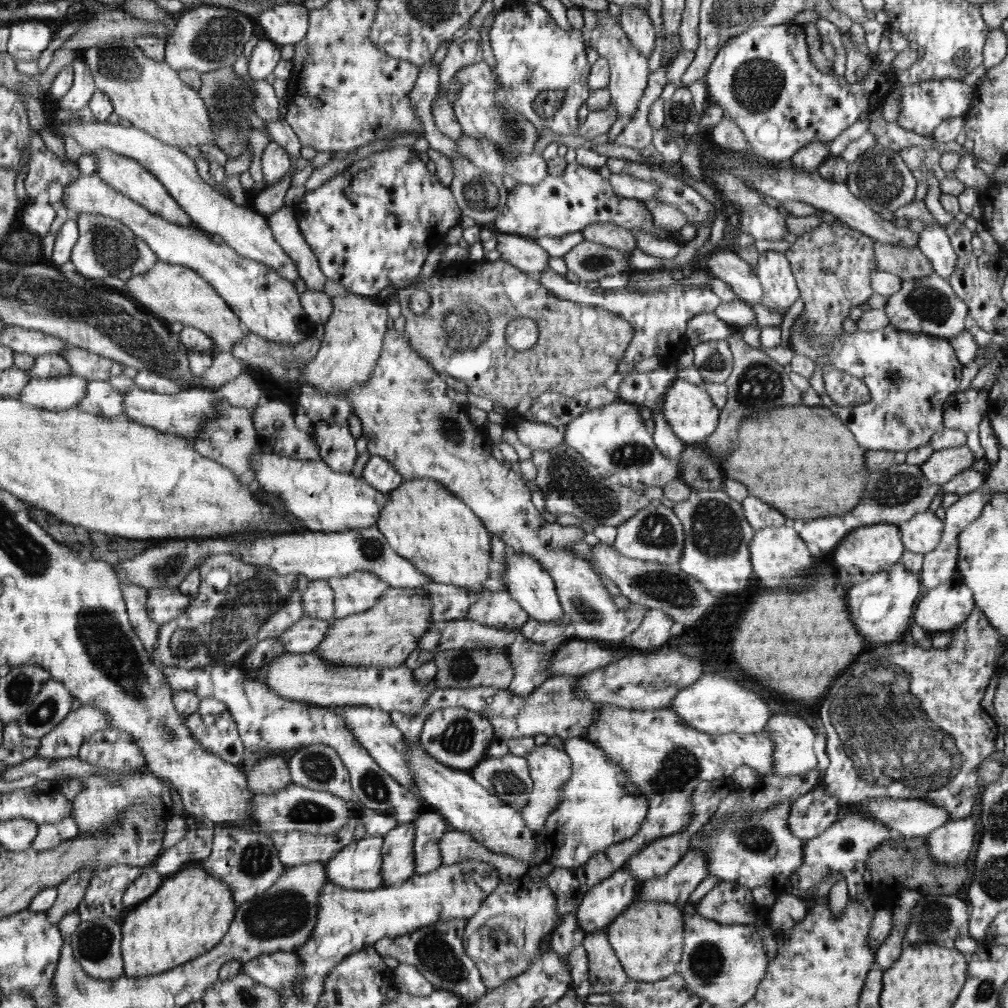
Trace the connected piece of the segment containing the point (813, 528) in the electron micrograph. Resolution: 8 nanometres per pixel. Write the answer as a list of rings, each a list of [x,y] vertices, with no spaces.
[[[832,516],[832,518],[816,518],[804,524],[799,536],[806,544],[818,546],[822,552],[834,550],[840,540],[848,534],[842,518]]]

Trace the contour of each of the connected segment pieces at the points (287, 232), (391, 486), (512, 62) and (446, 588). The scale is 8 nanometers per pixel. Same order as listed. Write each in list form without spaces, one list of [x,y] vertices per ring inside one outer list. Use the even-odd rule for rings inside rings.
[[[284,205],[278,212],[267,218],[267,223],[274,235],[274,240],[294,261],[299,276],[304,280],[307,288],[323,291],[326,278],[319,268],[318,259],[300,232],[293,208]]]
[[[372,455],[364,466],[362,478],[385,495],[393,493],[405,480],[388,459]]]
[[[522,4],[504,8],[494,17],[488,32],[496,60],[494,76],[497,76],[498,108],[524,114],[538,130],[552,130],[554,134],[566,136],[576,131],[578,108],[588,98],[590,64],[586,60],[586,46],[580,29],[570,32],[558,28],[554,18],[541,4]],[[565,90],[565,100],[558,112],[548,118],[541,117],[533,107],[533,100],[540,91]]]
[[[442,583],[418,586],[433,599],[433,622],[450,622],[466,619],[471,605],[471,592],[466,587]]]

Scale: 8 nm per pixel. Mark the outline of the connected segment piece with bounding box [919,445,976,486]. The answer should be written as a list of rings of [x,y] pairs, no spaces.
[[[965,445],[934,451],[934,454],[919,467],[922,475],[926,476],[928,482],[943,486],[956,474],[970,469],[970,465],[974,461],[976,461],[974,454]]]

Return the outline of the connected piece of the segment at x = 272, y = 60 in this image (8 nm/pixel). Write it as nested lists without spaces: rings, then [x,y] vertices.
[[[260,39],[253,47],[252,56],[248,62],[248,71],[252,80],[266,81],[280,62],[281,46],[270,39]]]

